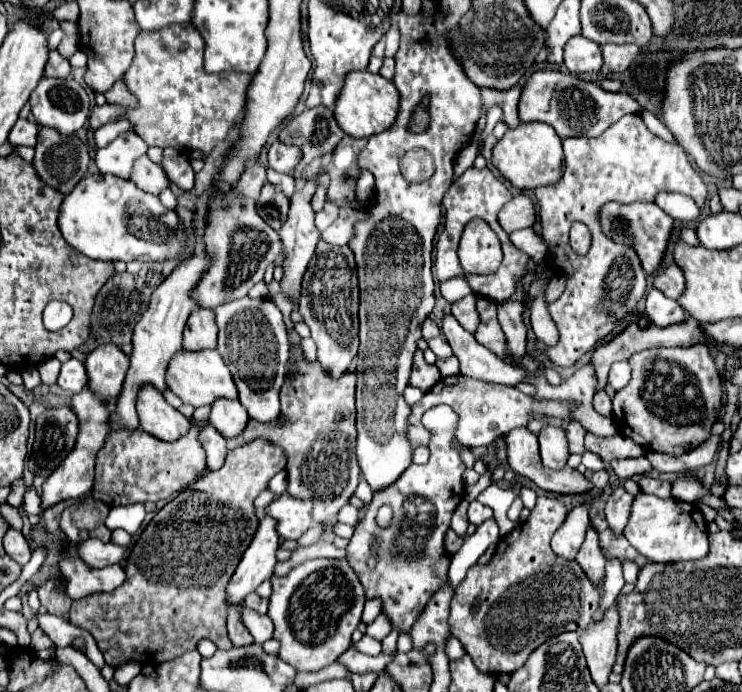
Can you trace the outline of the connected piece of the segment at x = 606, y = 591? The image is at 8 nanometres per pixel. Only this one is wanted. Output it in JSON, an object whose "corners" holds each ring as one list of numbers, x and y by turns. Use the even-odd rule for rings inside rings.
{"corners":[[611,558,607,560,607,578,603,584,603,596,601,596,601,604,599,610,593,614,593,622,599,622,605,616,605,610,609,610,615,602,615,598,619,596,625,580,623,580,623,572,621,572,621,558]]}

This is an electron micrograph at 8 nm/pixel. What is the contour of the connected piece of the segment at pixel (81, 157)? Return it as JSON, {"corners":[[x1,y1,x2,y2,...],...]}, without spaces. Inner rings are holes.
{"corners":[[41,128,39,130,33,166,35,166,37,174,41,176,41,180,47,182,47,186,53,186,55,190,59,188,63,194,69,194,75,188,75,184,87,174,89,160,91,160,89,152,77,136,63,136,55,128],[65,172,67,172,67,176,65,176]]}

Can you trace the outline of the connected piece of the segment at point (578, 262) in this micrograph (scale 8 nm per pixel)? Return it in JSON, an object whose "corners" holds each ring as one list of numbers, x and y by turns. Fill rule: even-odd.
{"corners":[[627,114,597,138,565,138,563,148,567,162,563,178,553,186,535,190,541,236,549,250,545,264,551,272,567,278,563,294,551,302,551,316,561,338,557,346,547,346,541,340,535,340,535,350,545,354,557,366,573,366,593,350,599,340,613,334,617,324,635,310,647,286,647,274,641,268,637,252,603,234,599,210,607,202,653,202,659,192,691,196,699,210,703,210,707,188,705,184,699,184,701,176,689,164,687,152,679,144,669,144,651,134,639,114],[573,222,583,222,593,236,591,248,585,256,575,254,569,246,569,228]]}

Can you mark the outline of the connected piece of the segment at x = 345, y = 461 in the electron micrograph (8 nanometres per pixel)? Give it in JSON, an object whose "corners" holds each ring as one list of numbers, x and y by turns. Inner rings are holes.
{"corners":[[295,348,291,352,291,360,297,368,295,380,285,382,281,390,281,414,287,416,285,424,279,424,277,420,271,422,271,426,259,426,259,422,249,422,247,430,239,438,227,440,227,448,239,448,243,444,253,442,255,438,263,438,275,446,281,446,287,454,287,478,291,478,291,496,301,498,301,500,311,500,313,502,313,520,315,522,325,522,325,520,335,520,337,512,349,502,353,496,357,484,359,484,359,472,357,470,357,456,355,456,355,372,345,372,341,378,333,378,323,370,319,362,307,364,301,356,301,348],[319,482,319,498,315,498,315,488]]}

